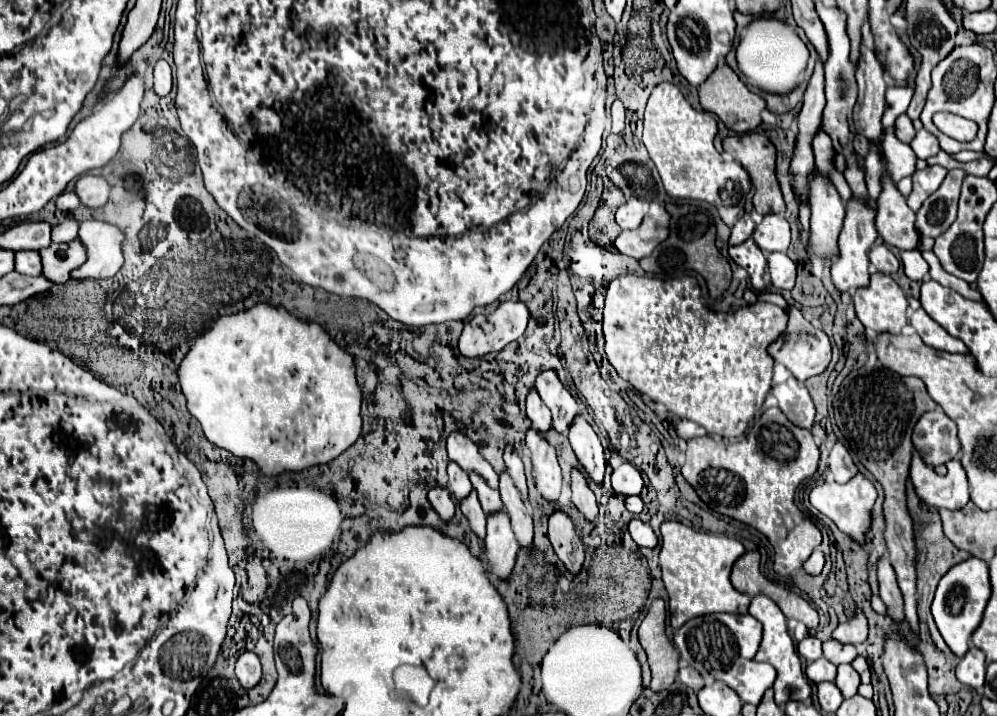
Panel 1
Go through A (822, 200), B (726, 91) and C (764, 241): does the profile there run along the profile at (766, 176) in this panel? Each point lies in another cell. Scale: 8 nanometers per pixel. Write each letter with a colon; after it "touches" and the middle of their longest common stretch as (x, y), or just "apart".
A: apart
B: touches (744, 132)
C: touches (774, 213)

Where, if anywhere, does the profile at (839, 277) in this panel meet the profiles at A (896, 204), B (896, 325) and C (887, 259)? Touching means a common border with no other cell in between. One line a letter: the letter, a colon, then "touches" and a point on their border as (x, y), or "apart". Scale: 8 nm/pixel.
A: touches (876, 226)
B: touches (864, 286)
C: touches (867, 255)

